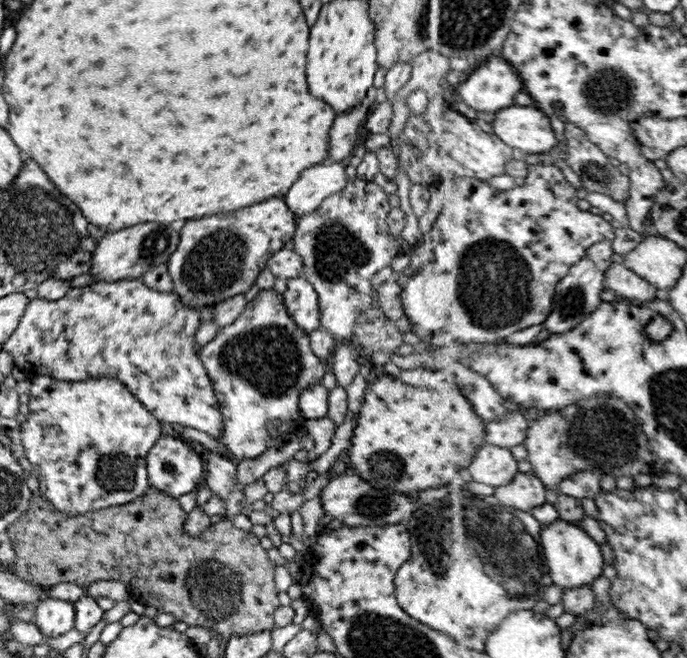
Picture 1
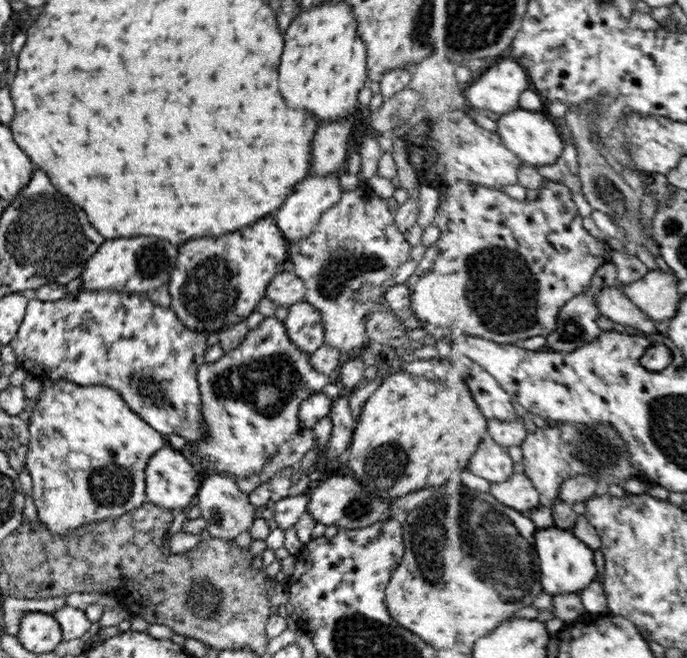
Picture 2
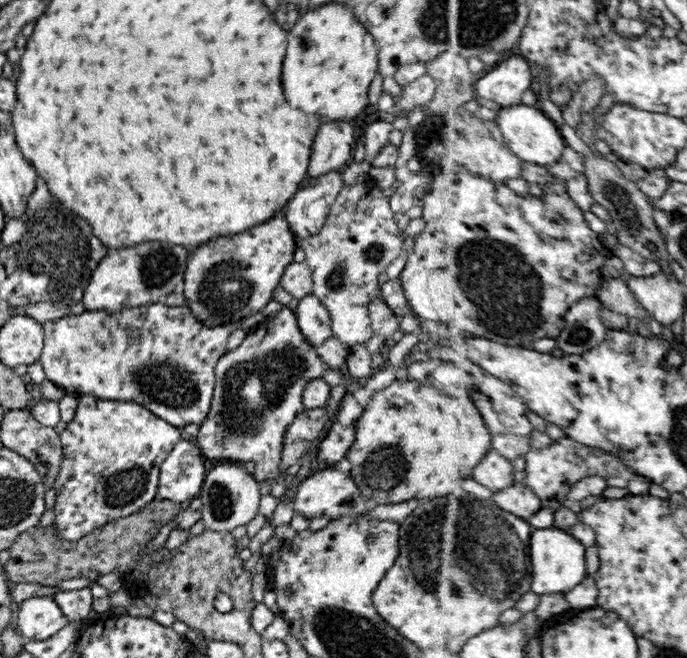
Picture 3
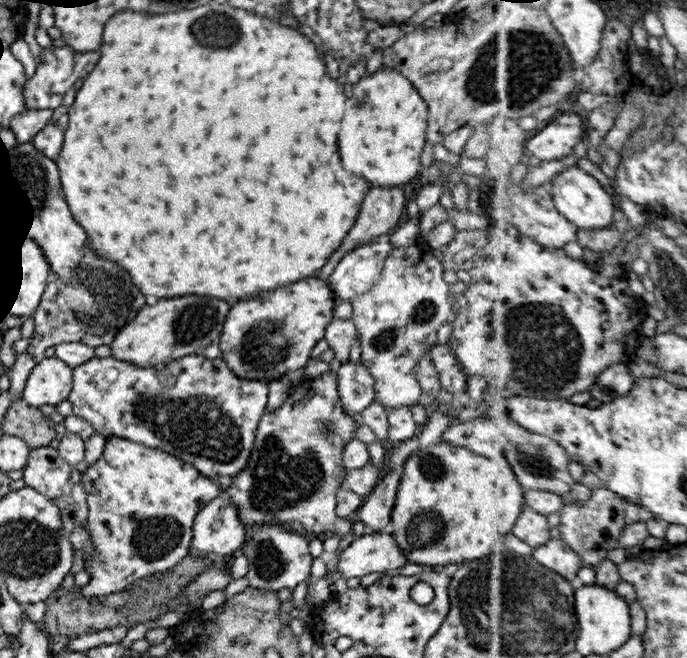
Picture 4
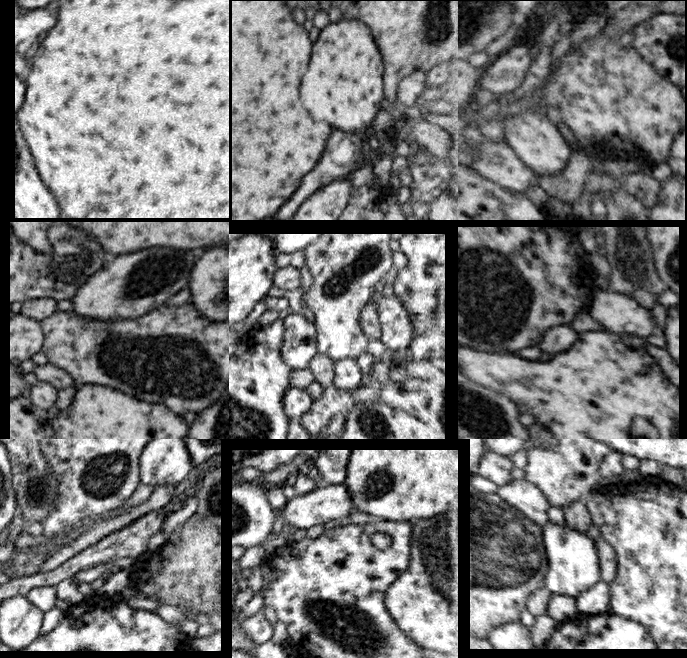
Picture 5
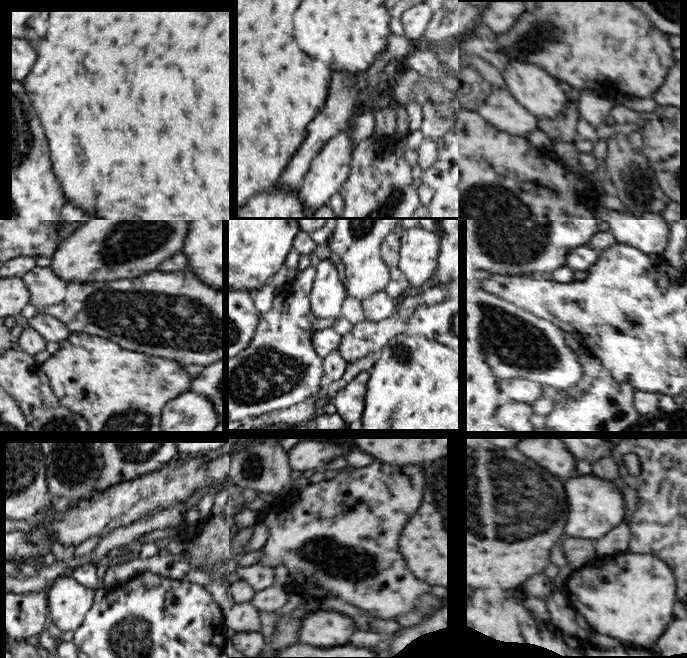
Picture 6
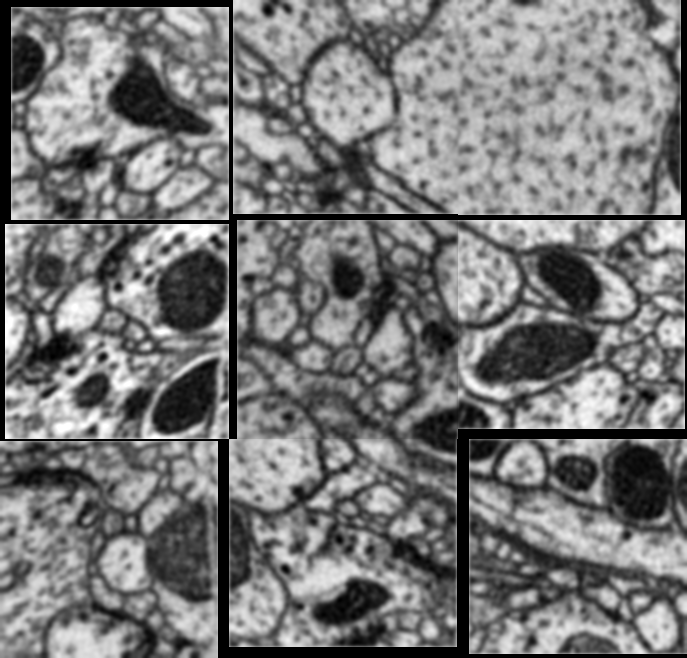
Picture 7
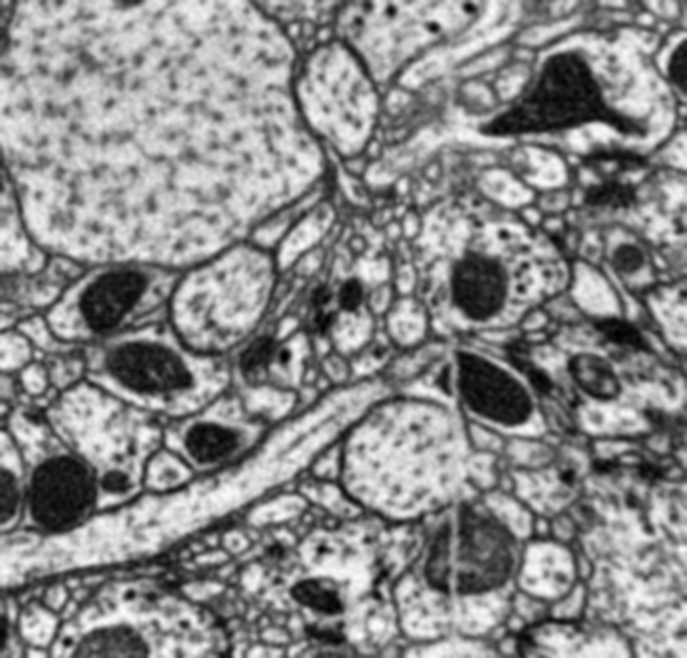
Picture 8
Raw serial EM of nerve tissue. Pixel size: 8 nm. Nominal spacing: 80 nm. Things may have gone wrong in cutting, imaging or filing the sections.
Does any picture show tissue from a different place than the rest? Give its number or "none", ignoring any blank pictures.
none

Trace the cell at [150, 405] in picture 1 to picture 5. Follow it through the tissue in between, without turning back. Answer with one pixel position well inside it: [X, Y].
[169, 355]

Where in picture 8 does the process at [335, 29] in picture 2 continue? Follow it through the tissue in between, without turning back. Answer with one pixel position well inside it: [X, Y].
[337, 99]

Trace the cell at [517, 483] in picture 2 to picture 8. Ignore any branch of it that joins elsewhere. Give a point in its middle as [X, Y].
[521, 522]

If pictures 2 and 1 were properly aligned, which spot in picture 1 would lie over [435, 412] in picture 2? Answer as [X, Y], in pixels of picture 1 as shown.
[429, 426]

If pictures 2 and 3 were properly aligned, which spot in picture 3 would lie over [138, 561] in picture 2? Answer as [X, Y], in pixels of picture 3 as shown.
[141, 551]

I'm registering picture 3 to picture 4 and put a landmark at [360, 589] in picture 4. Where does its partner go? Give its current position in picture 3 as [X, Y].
[310, 534]

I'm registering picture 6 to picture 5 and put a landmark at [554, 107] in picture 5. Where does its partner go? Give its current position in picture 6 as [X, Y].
[549, 51]

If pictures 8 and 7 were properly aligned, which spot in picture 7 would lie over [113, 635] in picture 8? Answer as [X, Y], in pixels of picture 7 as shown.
[585, 639]

